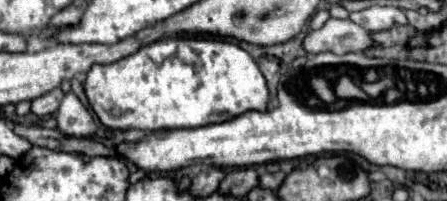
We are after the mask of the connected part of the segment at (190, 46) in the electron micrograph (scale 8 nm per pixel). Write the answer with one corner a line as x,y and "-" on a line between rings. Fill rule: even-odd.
160,39
116,63
94,65
88,71
84,91
104,127
142,131
178,127
194,129
202,125
224,123
246,111
266,111
270,101
266,79
256,61
242,47
220,39

